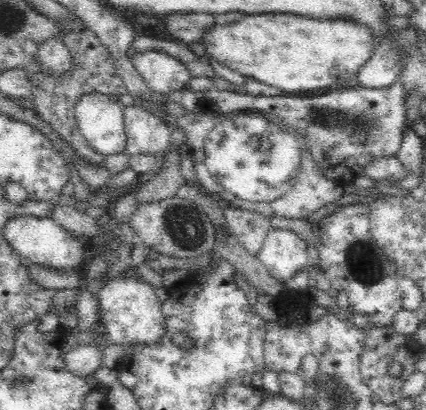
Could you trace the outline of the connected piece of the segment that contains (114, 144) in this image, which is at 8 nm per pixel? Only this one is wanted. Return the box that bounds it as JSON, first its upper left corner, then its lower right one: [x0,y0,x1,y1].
[74,91,126,158]

